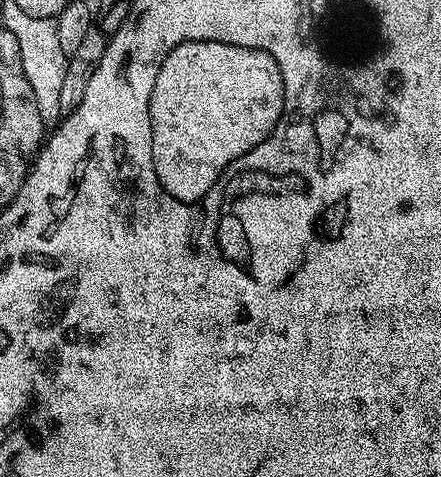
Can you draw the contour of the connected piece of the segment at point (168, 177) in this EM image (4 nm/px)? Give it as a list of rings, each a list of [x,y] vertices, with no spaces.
[[[182,42],[182,46],[174,46],[170,54],[162,62],[158,70],[158,82],[154,82],[154,94],[150,94],[150,126],[152,127],[152,157],[154,170],[158,174],[158,182],[162,182],[165,192],[174,198],[189,202],[199,202],[208,195],[208,191],[220,181],[223,172],[249,148],[256,143],[256,53],[257,48],[246,46],[230,46],[226,42]]]

